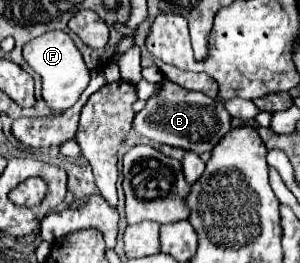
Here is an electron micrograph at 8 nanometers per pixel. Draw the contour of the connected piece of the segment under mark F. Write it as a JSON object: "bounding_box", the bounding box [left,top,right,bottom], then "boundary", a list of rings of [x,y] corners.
{"bounding_box":[22,30,91,110],"boundary":[[[63,30],[46,32],[25,44],[22,53],[27,64],[43,78],[43,100],[53,110],[67,110],[79,100],[81,92],[89,84],[91,70],[85,66],[79,50],[75,48],[73,40],[67,33]]]}

